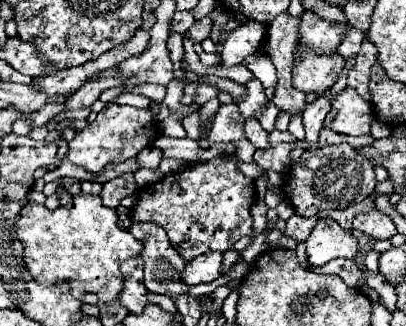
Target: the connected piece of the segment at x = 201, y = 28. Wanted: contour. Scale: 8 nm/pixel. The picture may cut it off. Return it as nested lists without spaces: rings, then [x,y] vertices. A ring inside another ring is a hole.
[[[206,16],[206,20],[204,18],[200,18],[200,20],[196,20],[194,24],[192,24],[192,28],[186,32],[186,36],[196,44],[196,42],[202,42],[204,38],[208,38],[208,34],[210,34],[210,26],[212,26],[212,20]]]

